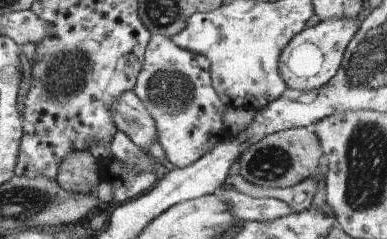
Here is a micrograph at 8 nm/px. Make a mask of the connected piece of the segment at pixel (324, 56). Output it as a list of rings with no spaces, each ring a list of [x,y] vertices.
[[[330,18],[294,36],[280,56],[280,71],[288,88],[310,92],[329,83],[340,70],[348,44],[359,27],[360,23],[355,18]]]

